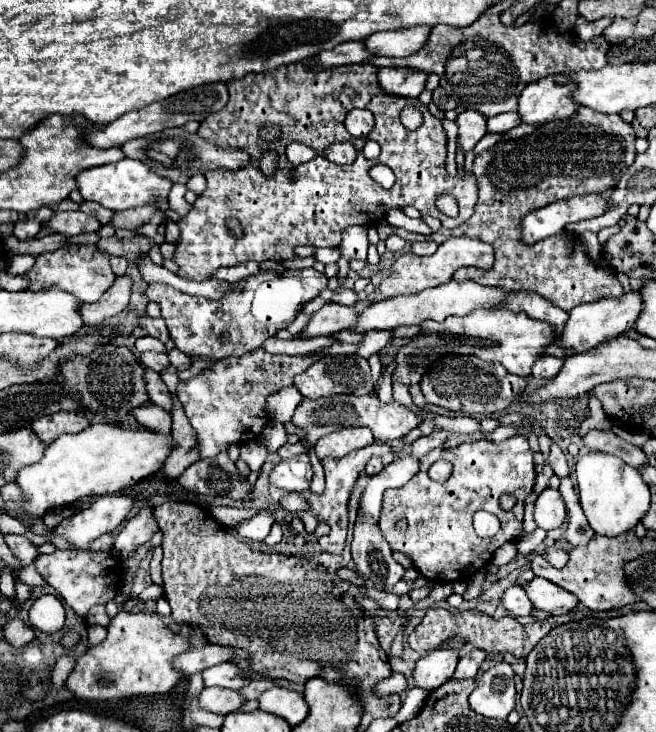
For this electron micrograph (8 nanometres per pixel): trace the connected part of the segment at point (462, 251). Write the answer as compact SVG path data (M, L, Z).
M455 237L449 239L445 243L439 245L439 249L429 255L429 257L417 257L413 253L403 253L395 259L393 263L393 271L391 275L381 281L379 289L383 289L383 295L411 295L411 293L419 293L423 289L429 287L437 287L443 285L447 281L451 281L455 269L463 267L463 265L473 265L473 267L481 267L481 269L489 269L493 265L493 249L487 243L481 243L477 239L467 239L467 237Z

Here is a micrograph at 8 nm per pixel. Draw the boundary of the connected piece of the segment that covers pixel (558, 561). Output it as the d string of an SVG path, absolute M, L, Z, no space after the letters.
M559 546L549 547L540 553L549 561L553 563L553 567L563 567L567 563L567 552L564 549L561 549Z

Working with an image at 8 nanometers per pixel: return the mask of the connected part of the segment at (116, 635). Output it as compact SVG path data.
M123 607L107 625L107 639L77 659L65 687L81 701L109 701L169 691L181 675L171 667L175 655L189 649L187 641L165 627L157 613L129 613Z

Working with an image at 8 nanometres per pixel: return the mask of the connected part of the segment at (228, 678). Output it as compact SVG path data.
M219 663L203 673L205 687L225 687L225 689L241 689L249 683L249 679L231 663Z

